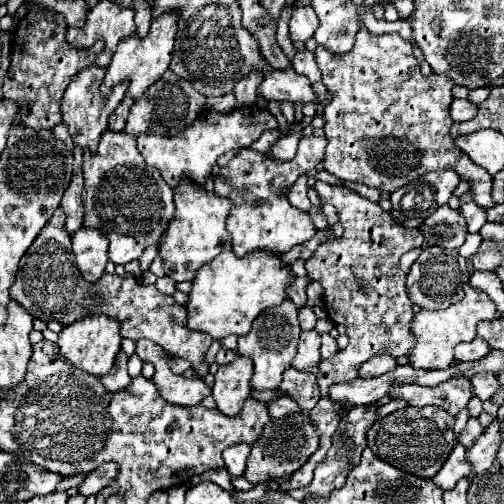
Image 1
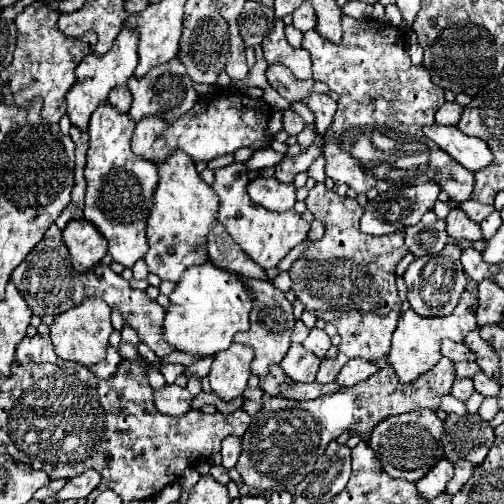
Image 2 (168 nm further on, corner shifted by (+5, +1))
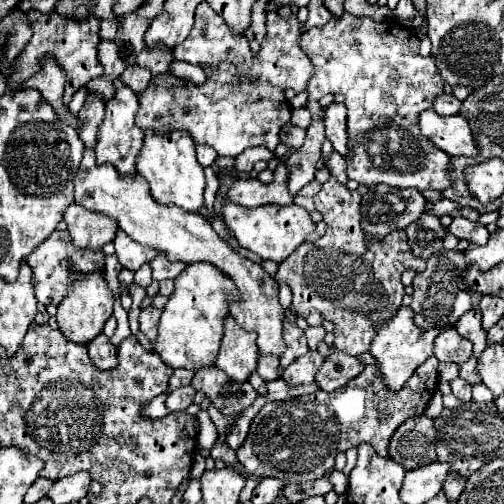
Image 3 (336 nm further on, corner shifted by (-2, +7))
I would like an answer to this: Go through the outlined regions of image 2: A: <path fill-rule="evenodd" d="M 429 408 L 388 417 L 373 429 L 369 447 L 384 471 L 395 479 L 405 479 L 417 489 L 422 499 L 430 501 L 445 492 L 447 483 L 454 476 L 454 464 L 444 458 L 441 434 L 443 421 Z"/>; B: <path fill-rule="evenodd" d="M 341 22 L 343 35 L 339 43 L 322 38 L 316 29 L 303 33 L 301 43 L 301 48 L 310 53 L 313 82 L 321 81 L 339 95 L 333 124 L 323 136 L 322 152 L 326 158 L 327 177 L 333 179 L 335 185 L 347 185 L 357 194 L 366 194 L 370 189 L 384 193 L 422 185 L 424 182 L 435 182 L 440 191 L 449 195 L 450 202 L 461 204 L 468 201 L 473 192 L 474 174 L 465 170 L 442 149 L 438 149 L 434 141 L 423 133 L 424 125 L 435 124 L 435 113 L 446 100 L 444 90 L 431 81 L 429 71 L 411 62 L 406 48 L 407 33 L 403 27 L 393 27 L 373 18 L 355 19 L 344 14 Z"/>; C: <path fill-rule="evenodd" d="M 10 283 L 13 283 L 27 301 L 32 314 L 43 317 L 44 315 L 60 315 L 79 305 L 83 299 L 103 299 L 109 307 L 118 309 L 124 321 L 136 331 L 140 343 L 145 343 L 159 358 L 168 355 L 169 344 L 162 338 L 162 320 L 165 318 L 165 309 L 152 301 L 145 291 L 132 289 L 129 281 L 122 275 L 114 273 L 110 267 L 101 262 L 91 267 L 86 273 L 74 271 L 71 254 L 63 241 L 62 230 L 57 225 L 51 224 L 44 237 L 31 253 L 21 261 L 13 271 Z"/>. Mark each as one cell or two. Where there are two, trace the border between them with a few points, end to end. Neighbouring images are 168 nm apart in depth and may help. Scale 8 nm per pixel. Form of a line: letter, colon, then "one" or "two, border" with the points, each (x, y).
A: two, border (443, 458), (428, 472), (413, 483)
B: one
C: one

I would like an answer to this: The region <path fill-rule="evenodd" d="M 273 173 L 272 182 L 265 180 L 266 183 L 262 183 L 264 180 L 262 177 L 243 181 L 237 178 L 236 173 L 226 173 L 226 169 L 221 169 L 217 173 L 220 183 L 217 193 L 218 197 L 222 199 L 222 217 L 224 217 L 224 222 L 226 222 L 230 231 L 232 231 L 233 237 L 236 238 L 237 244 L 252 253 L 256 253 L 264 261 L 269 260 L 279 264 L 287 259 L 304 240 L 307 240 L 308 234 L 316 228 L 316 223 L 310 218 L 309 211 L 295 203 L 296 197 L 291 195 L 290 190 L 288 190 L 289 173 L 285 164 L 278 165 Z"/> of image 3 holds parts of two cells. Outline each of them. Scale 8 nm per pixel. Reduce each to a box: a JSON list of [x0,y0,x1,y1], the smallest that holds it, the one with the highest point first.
[[227,164,295,209],[217,169,316,263]]

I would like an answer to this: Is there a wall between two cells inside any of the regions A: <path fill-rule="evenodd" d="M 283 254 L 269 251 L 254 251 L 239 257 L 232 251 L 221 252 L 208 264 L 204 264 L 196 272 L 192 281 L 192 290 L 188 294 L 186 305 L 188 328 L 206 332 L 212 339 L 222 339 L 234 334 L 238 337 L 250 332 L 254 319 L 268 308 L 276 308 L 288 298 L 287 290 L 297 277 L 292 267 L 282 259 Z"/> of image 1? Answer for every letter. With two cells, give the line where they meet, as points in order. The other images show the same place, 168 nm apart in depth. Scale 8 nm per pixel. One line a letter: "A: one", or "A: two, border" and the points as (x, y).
A: one

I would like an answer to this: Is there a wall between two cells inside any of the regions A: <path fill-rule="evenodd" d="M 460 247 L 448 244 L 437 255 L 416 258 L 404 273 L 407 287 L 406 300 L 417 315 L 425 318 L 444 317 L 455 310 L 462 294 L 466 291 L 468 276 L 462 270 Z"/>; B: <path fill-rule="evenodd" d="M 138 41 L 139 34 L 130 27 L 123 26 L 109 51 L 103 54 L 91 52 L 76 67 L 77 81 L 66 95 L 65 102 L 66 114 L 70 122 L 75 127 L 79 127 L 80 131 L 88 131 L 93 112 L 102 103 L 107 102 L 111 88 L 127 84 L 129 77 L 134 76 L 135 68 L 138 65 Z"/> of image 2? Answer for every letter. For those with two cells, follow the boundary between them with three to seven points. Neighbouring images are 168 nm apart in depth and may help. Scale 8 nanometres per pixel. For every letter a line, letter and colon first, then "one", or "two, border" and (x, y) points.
A: one
B: one

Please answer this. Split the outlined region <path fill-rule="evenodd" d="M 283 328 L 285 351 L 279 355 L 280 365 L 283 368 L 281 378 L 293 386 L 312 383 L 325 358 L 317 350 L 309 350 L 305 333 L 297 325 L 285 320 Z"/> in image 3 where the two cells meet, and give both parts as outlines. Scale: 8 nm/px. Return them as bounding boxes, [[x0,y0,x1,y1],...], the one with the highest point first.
[[279,320,309,368],[281,350,325,385]]

